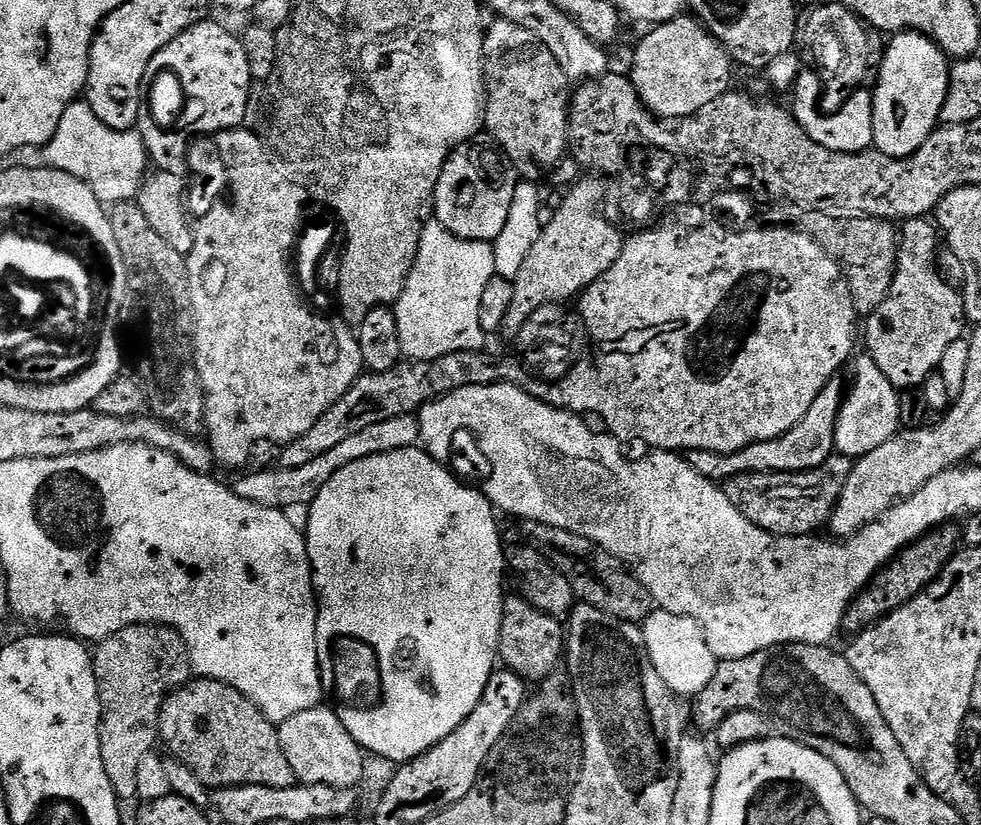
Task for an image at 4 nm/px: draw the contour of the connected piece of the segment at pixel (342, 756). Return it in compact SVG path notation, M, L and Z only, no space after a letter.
M321 706L302 710L302 714L294 714L294 718L286 718L279 727L280 741L284 747L286 758L294 770L297 781L302 784L329 784L335 788L356 788L359 780L364 776L365 753L359 744L350 738L346 726L340 721L335 711L327 712L327 707Z

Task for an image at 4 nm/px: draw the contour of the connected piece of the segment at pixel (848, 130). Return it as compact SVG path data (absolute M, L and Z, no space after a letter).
M809 68L801 69L795 86L791 89L790 110L804 130L819 145L838 153L864 152L873 147L873 102L869 91L853 91L845 100L842 108L828 116L820 111L820 98L824 85L820 77Z

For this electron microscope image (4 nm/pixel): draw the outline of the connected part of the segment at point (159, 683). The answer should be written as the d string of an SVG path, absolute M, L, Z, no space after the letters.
M135 624L95 649L96 678L102 685L100 753L111 791L121 801L135 801L138 766L158 744L160 711L169 694L194 676L194 660L180 635L163 624Z

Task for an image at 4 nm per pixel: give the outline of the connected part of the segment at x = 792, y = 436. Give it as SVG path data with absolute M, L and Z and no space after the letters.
M833 378L814 398L814 406L784 436L770 438L766 442L754 442L754 446L746 446L737 452L689 452L686 459L698 474L702 474L707 480L723 482L751 472L813 472L818 466L822 466L836 452L836 423L840 417L840 408L846 399L846 384L840 381L840 378Z

